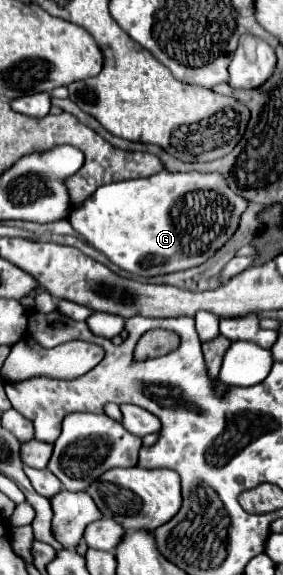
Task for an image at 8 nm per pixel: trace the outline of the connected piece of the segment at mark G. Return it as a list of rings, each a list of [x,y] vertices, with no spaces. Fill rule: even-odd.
[[[167,173],[101,185],[69,215],[73,229],[117,267],[155,277],[207,261],[235,233],[247,203],[213,173]]]

